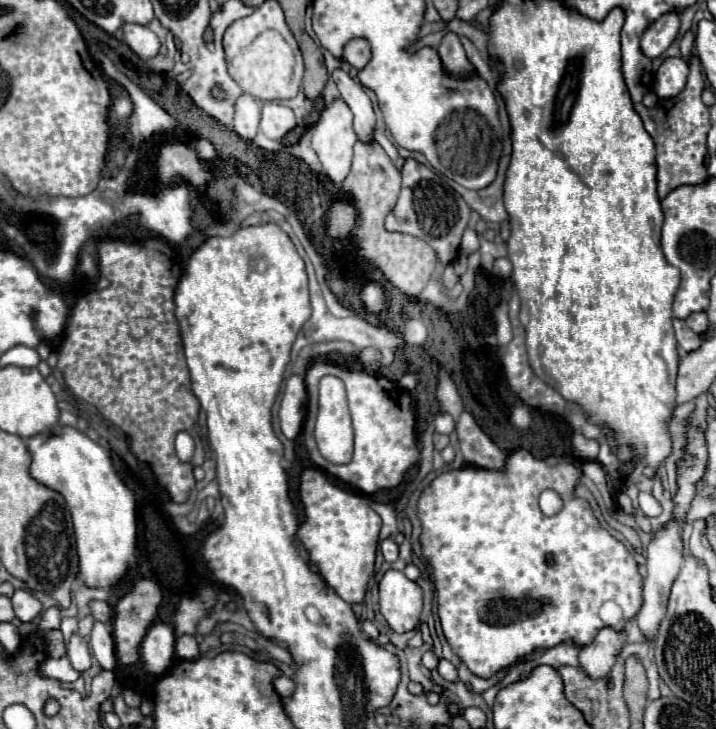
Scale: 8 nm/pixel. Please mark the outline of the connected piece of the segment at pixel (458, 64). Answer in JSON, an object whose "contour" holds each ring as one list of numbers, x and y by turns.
{"contour":[[446,32,440,46,438,46,438,54,444,62,444,68,452,74,452,76,464,76,464,74,472,74,474,66,470,64,470,60,464,54,464,48,460,44,460,38,454,32]]}

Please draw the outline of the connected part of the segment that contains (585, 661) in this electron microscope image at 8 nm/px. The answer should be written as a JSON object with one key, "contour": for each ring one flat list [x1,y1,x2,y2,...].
{"contour":[[602,628,594,642,580,648,578,662,584,674,592,680,604,678,610,668,614,666,618,654,622,652,622,646,626,642,626,632,616,632,612,628]]}

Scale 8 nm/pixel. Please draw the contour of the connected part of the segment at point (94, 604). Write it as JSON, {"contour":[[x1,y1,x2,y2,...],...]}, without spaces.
{"contour":[[90,600,90,612,92,612,94,620,100,620,100,622,108,622,108,620,112,620,112,610,110,610,108,602]]}

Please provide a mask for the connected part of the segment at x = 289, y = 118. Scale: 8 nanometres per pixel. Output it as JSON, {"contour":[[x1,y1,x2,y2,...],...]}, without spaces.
{"contour":[[268,102,262,108,260,130,268,138,282,140,294,126,296,126,296,118,294,118,294,112,288,106,282,106,278,102]]}

